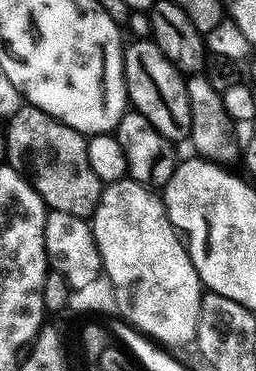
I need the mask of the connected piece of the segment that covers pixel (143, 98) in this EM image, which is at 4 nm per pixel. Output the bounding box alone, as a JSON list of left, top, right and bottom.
[124,38,191,141]

